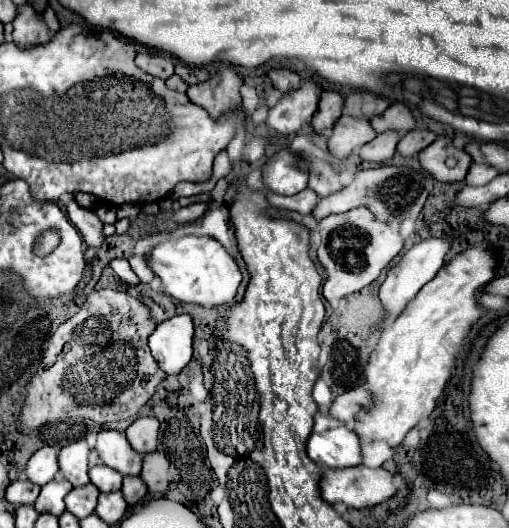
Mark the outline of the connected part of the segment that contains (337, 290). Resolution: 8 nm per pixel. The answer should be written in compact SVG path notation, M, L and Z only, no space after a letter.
M364 207L352 209L342 215L330 215L316 223L310 215L296 215L296 221L304 223L312 231L320 233L320 247L318 247L318 261L322 263L326 271L326 281L322 285L322 295L332 299L342 299L350 293L356 293L370 285L374 279L378 279L380 271L400 253L402 249L402 237L398 231L394 231L388 223L382 223L374 217L370 217L370 211Z

